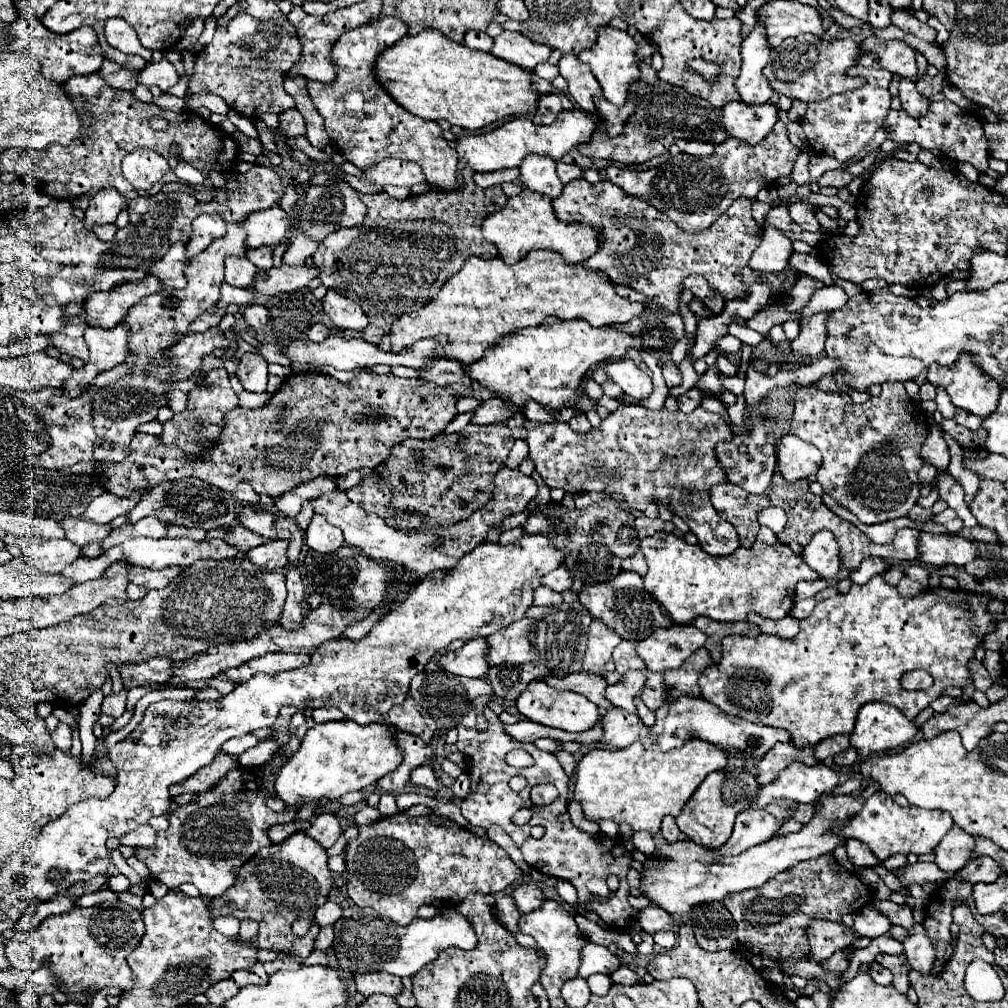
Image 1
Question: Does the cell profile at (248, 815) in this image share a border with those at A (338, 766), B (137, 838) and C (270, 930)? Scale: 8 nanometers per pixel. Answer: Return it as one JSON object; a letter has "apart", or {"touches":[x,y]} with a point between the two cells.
{"A":{"touches":[273,786]},"B":{"touches":[148,846]},"C":{"touches":[237,872]}}

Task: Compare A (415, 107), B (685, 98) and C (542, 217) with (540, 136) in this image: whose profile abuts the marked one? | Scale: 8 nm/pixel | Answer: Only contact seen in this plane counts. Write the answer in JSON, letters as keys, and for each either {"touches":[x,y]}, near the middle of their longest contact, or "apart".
{"A":{"touches":[522,116]},"B":{"touches":[606,128]},"C":"apart"}

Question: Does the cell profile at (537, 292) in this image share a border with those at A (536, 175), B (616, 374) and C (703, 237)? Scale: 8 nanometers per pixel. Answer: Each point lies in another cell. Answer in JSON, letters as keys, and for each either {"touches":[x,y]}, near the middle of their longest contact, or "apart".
{"A":"apart","B":"apart","C":{"touches":[597,271]}}

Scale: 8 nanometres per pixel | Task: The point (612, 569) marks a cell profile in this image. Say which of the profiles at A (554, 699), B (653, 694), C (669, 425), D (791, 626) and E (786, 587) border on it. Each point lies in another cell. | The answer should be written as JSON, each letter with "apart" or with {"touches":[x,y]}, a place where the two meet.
{"A":"apart","B":"apart","C":{"touches":[650,517]},"D":"apart","E":{"touches":[653,534]}}

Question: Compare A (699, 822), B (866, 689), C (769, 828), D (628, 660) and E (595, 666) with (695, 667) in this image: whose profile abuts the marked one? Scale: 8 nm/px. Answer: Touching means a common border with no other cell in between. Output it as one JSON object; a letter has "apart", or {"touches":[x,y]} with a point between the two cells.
{"A":"apart","B":{"touches":[705,669]},"C":"apart","D":"apart","E":"apart"}

